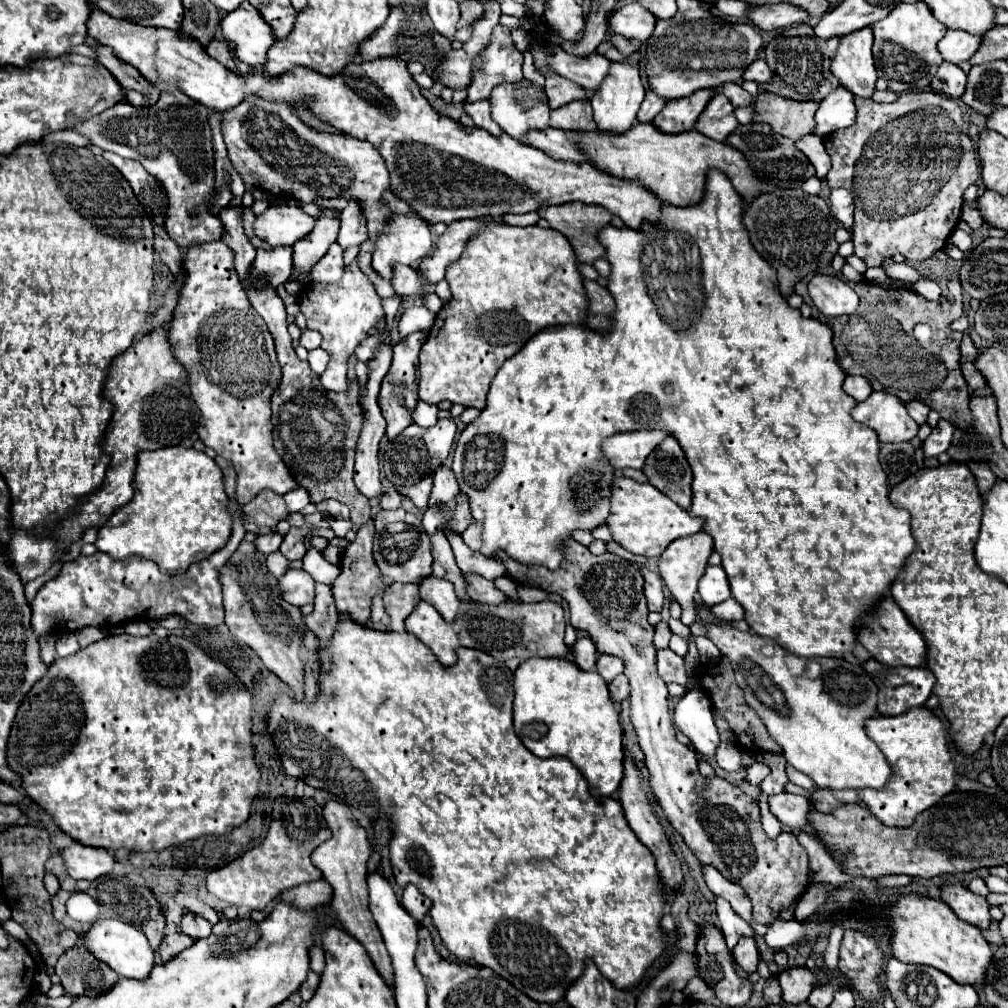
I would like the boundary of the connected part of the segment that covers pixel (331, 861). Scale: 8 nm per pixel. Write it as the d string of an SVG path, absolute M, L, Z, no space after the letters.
M328 800L323 806L323 816L332 830L332 838L326 840L324 844L320 844L314 852L312 852L312 860L314 866L321 870L323 878L332 886L334 891L333 900L327 905L321 905L317 908L325 914L336 920L340 920L346 930L364 944L364 948L368 950L372 962L376 964L378 972L382 974L382 978L386 980L388 986L394 984L394 976L392 976L392 966L390 966L390 956L386 952L386 946L382 942L382 934L378 930L378 926L374 924L374 918L370 916L368 910L368 886L366 886L366 862L372 854L370 850L370 842L366 836L366 830L354 820L350 808L342 802L336 800Z

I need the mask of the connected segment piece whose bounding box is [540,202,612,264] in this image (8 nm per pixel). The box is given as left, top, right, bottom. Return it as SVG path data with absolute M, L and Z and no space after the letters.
M568 202L562 206L542 208L540 216L546 218L554 230L568 238L578 262L594 264L606 254L606 248L596 236L612 222L610 210L602 206L586 206L582 202Z

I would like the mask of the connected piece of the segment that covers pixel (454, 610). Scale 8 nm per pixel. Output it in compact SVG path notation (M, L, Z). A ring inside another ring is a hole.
M430 576L430 578L422 580L420 596L422 596L424 602L432 604L446 622L454 622L456 620L456 614L458 614L458 608L460 608L460 600L456 598L454 586L450 582Z

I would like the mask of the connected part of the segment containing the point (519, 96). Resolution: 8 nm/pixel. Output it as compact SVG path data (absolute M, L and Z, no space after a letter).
M530 80L496 86L490 96L490 106L492 106L492 118L496 120L496 124L514 140L524 142L524 136L530 130L544 130L550 126L550 106L548 106L544 88Z

